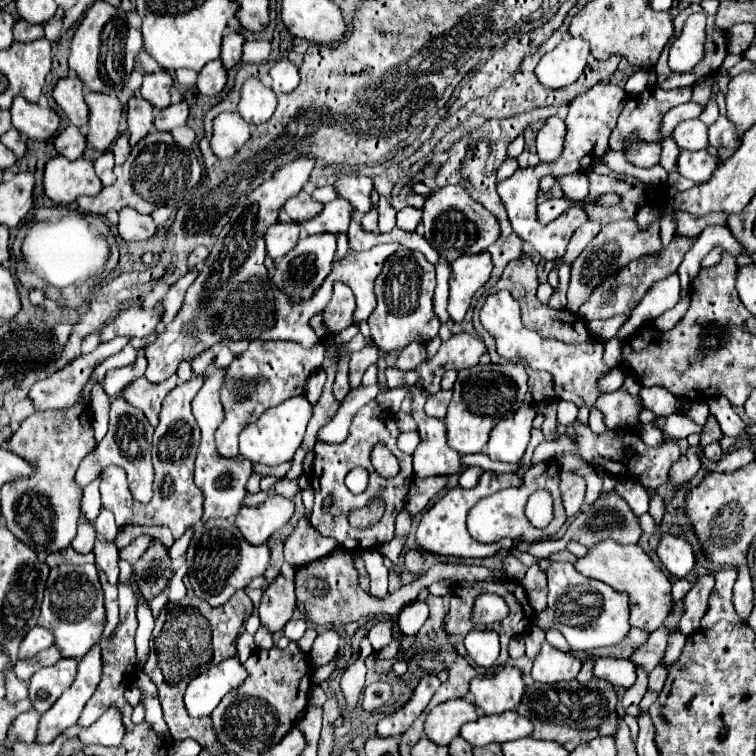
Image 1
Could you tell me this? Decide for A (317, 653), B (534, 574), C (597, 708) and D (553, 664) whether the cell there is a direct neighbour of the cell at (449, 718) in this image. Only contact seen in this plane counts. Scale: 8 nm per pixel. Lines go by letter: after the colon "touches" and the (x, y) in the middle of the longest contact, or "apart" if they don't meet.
A: apart
B: apart
C: apart
D: apart

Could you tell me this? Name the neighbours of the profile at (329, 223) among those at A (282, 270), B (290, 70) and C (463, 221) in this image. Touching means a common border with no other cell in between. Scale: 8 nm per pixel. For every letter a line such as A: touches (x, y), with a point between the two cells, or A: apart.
A: touches (323, 231)
B: apart
C: apart

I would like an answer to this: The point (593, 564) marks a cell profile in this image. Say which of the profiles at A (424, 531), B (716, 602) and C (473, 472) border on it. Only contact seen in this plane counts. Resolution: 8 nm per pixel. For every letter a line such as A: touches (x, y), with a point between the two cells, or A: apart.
A: apart
B: apart
C: apart

